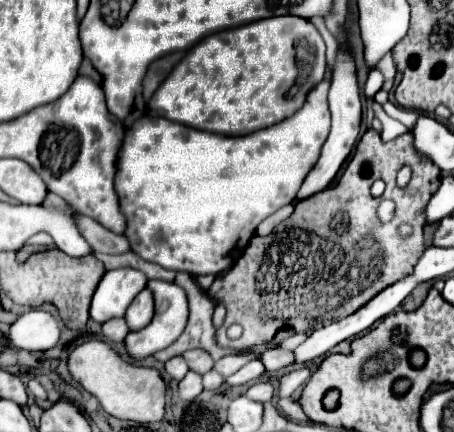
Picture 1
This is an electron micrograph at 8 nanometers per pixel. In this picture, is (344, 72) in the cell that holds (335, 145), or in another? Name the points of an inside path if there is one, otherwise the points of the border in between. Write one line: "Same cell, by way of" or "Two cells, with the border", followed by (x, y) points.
Same cell, by way of (343, 109)

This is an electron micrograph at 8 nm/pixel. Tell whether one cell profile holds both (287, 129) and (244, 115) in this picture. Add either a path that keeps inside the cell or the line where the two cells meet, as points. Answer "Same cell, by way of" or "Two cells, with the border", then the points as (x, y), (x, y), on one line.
Two cells, with the border (191, 128), (231, 137), (253, 134), (254, 132), (279, 124), (282, 120), (287, 120), (290, 116), (295, 115), (305, 104), (307, 95), (318, 84)

